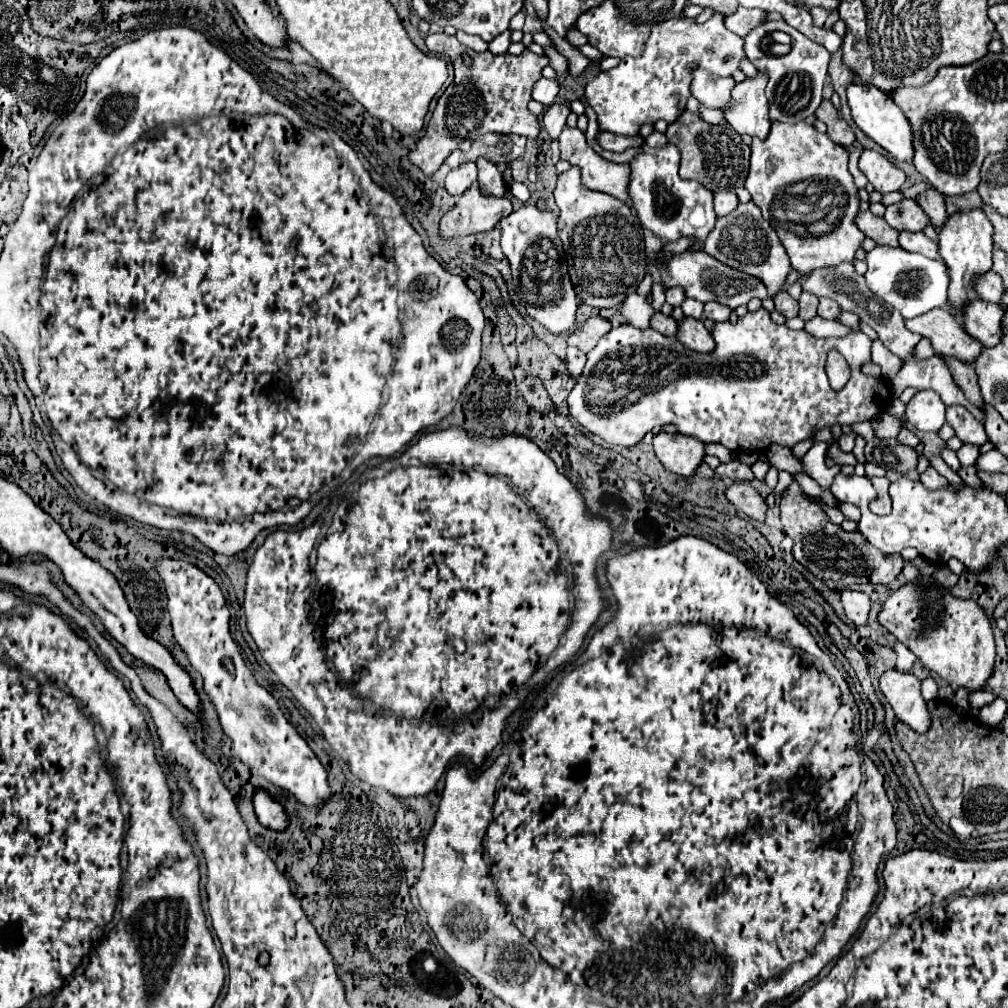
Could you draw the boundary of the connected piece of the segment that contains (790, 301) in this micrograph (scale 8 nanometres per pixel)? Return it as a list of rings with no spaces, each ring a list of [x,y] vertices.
[[[786,291],[780,292],[774,299],[775,309],[783,314],[787,319],[798,316],[798,301],[793,299]]]

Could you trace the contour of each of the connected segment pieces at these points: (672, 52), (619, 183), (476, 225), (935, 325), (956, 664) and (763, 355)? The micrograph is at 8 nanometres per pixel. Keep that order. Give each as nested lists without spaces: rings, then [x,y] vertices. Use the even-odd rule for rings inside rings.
[[[714,13],[702,25],[694,23],[694,19],[688,19],[688,17],[668,19],[652,29],[652,33],[646,41],[646,49],[640,57],[624,57],[618,67],[610,69],[610,71],[600,71],[594,79],[590,79],[586,85],[584,97],[598,115],[600,131],[610,131],[610,133],[618,133],[618,135],[634,135],[634,133],[638,133],[642,123],[654,125],[658,119],[672,123],[682,115],[684,105],[690,97],[690,77],[696,67],[704,67],[708,71],[712,71],[714,75],[732,75],[732,71],[738,69],[742,57],[744,57],[742,37],[724,27],[722,13]]]
[[[560,143],[560,159],[580,167],[582,185],[628,201],[628,165],[616,165],[594,153],[588,143]]]
[[[478,181],[466,189],[456,205],[444,213],[440,219],[438,233],[442,239],[472,235],[494,229],[500,219],[512,213],[512,203],[506,197],[484,195],[478,187]]]
[[[944,309],[930,311],[928,315],[920,315],[904,321],[906,329],[928,337],[938,355],[952,355],[964,359],[964,363],[974,363],[976,355],[980,355],[982,345],[972,339],[962,325]]]
[[[920,575],[916,581],[904,583],[900,589],[896,589],[886,603],[882,605],[878,613],[878,621],[900,641],[904,643],[920,661],[924,667],[928,667],[934,675],[938,675],[942,681],[946,681],[952,689],[968,687],[968,689],[982,689],[988,677],[994,669],[994,633],[990,625],[990,617],[986,611],[972,599],[958,599],[950,595],[932,575]]]
[[[760,307],[758,311],[754,313],[746,313],[744,317],[740,317],[736,323],[730,323],[730,321],[724,321],[724,323],[716,323],[714,329],[710,331],[714,341],[716,341],[716,347],[714,351],[710,353],[698,353],[698,351],[692,351],[688,347],[684,347],[678,339],[670,339],[666,335],[660,335],[656,329],[648,327],[648,329],[636,329],[632,325],[618,325],[614,327],[610,333],[606,333],[598,345],[588,353],[588,361],[586,361],[586,367],[578,379],[578,383],[574,385],[574,389],[570,391],[568,395],[568,407],[570,407],[570,415],[580,423],[584,425],[592,435],[598,435],[600,439],[604,439],[606,443],[612,443],[612,445],[622,445],[622,447],[632,447],[636,445],[648,431],[652,431],[654,427],[664,427],[664,425],[676,425],[678,433],[682,435],[688,435],[688,437],[694,437],[694,439],[700,439],[704,443],[720,443],[724,445],[726,449],[730,449],[732,453],[740,453],[740,451],[766,451],[768,445],[772,443],[780,443],[784,447],[794,447],[796,443],[800,443],[802,439],[810,437],[812,433],[820,431],[822,427],[832,427],[834,423],[840,423],[840,425],[852,425],[852,423],[858,423],[858,421],[870,421],[874,419],[876,415],[880,415],[888,403],[890,403],[890,391],[888,391],[888,385],[884,379],[872,379],[872,377],[866,377],[860,367],[870,361],[870,345],[872,345],[872,339],[868,335],[864,335],[862,331],[854,331],[846,337],[826,337],[826,339],[816,339],[812,337],[810,333],[806,331],[794,331],[786,325],[776,325],[772,319],[770,319],[770,313]],[[830,349],[836,349],[838,353],[844,355],[844,359],[848,361],[848,367],[852,371],[852,377],[848,381],[848,385],[844,385],[842,391],[832,391],[830,383],[828,383],[828,377],[826,377],[826,371],[824,371],[824,365],[826,365],[826,355]]]

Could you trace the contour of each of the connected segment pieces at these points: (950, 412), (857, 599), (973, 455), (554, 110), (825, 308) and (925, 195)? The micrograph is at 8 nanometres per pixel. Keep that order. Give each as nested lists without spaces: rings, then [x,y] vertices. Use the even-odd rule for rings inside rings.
[[[960,405],[946,407],[946,421],[948,421],[948,425],[954,427],[956,437],[962,443],[982,447],[988,441],[984,425],[966,407],[960,407]]]
[[[842,591],[842,605],[846,611],[846,617],[856,625],[868,623],[868,611],[870,611],[870,597],[860,591]]]
[[[962,445],[962,447],[956,451],[956,455],[958,455],[958,459],[960,459],[960,465],[962,465],[962,467],[976,465],[976,459],[978,459],[978,447]]]
[[[554,103],[544,111],[544,127],[552,139],[556,139],[564,129],[568,113],[570,113],[570,107],[564,103]]]
[[[822,297],[819,299],[819,316],[824,319],[836,320],[836,315],[840,313],[840,307],[836,305],[834,299]]]
[[[928,187],[928,189],[922,191],[916,199],[918,199],[920,207],[930,215],[932,225],[934,225],[934,227],[942,227],[944,221],[948,219],[948,213],[946,213],[946,207],[944,207],[944,195],[938,193],[936,189]]]

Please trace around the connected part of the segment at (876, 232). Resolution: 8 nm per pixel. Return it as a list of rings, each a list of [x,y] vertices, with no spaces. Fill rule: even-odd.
[[[858,211],[856,225],[866,237],[872,237],[878,245],[898,247],[898,231],[892,229],[882,217],[876,217],[872,211]]]

